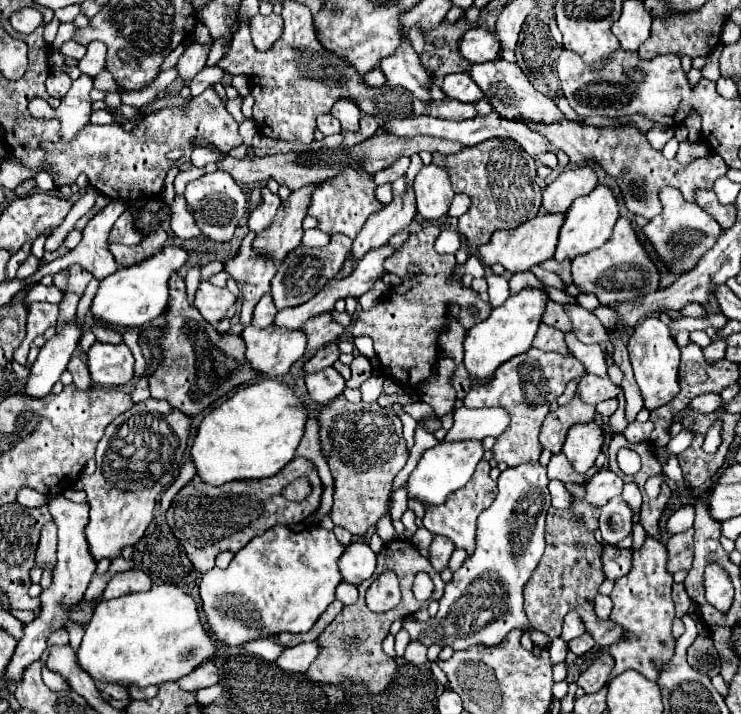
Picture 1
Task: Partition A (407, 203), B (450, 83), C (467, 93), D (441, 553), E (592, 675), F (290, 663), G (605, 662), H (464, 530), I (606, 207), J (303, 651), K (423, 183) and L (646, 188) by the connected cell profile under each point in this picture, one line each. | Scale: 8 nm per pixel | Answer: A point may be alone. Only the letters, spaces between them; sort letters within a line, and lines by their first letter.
A
B C
D
E G
F J
H
I
K
L

